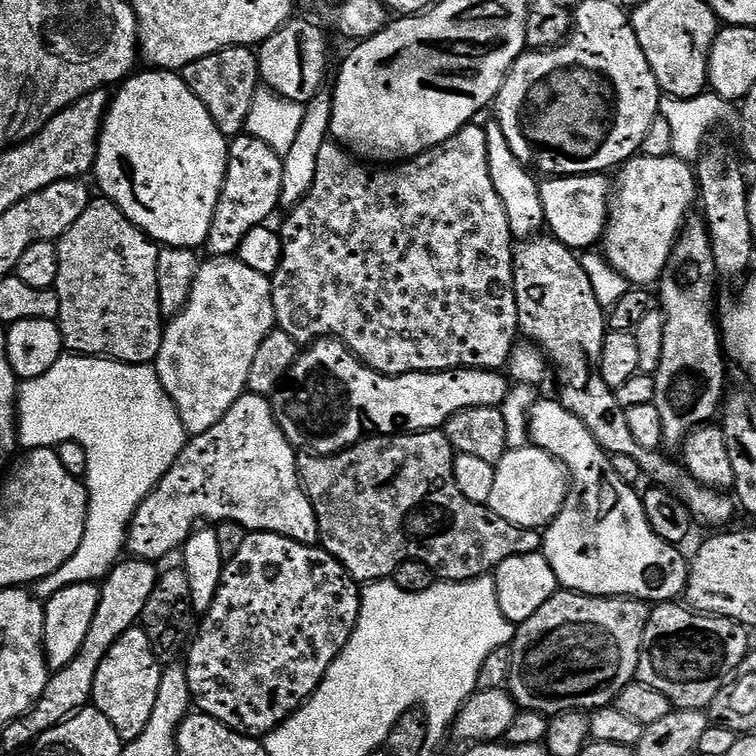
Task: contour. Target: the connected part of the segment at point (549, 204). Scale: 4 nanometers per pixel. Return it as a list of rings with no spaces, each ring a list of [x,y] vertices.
[[[607,175],[554,176],[540,184],[544,222],[555,239],[573,250],[588,250],[601,243],[610,211],[610,180]]]

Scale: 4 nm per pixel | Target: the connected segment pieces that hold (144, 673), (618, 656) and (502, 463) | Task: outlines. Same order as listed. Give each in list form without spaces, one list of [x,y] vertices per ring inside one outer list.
[[[143,626],[126,630],[126,634],[110,646],[110,654],[102,658],[102,666],[98,666],[98,674],[94,678],[91,707],[110,718],[110,726],[118,730],[121,740],[133,740],[146,730],[150,714],[154,711],[154,701],[158,699],[161,671],[161,662],[152,652],[152,643]]]
[[[557,590],[550,598],[550,602],[546,602],[546,606],[541,606],[530,618],[526,618],[526,622],[522,622],[515,629],[515,639],[510,645],[512,650],[512,665],[510,666],[510,678],[506,685],[506,691],[512,695],[512,701],[516,703],[517,709],[526,712],[537,712],[551,718],[563,712],[595,710],[615,705],[618,694],[622,694],[624,687],[637,679],[636,671],[638,670],[638,662],[640,661],[640,647],[642,646],[644,631],[648,625],[649,611],[649,601],[635,600],[629,596],[583,596],[580,592]]]
[[[535,446],[508,451],[497,462],[494,487],[487,506],[514,526],[543,530],[562,510],[568,497],[568,470],[546,450]]]

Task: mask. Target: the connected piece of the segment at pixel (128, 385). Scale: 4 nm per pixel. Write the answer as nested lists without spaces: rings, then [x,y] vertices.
[[[75,354],[61,356],[58,362],[54,362],[54,366],[50,366],[50,370],[46,370],[46,374],[42,374],[33,380],[23,381],[19,385],[16,398],[16,435],[19,447],[24,450],[56,448],[73,440],[83,446],[88,455],[88,474],[86,477],[88,517],[86,518],[86,530],[82,534],[82,546],[78,546],[78,550],[74,550],[71,558],[62,566],[58,566],[58,570],[54,570],[54,574],[36,581],[34,592],[40,598],[47,598],[58,594],[58,590],[62,590],[66,586],[103,581],[104,577],[108,575],[112,567],[121,559],[122,553],[125,551],[128,542],[128,528],[132,525],[132,519],[138,510],[138,506],[156,489],[156,484],[176,464],[178,454],[184,449],[186,443],[186,433],[182,426],[182,418],[178,414],[178,410],[174,406],[170,394],[166,394],[166,390],[162,386],[162,382],[158,378],[156,369],[152,364],[124,364],[121,360],[109,360],[98,356],[78,356]]]

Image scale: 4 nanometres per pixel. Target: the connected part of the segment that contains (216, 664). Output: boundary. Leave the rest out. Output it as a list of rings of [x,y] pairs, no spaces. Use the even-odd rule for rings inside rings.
[[[248,532],[238,554],[226,561],[218,594],[186,649],[193,705],[244,736],[267,736],[318,690],[331,663],[350,642],[359,620],[361,589],[323,547],[299,544],[273,532]]]

